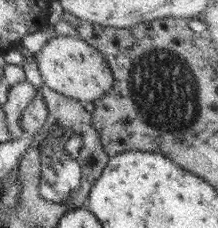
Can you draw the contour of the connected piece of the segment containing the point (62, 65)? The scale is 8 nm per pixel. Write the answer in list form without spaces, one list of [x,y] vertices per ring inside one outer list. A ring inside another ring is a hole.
[[[56,35],[35,54],[43,84],[58,94],[81,103],[96,102],[112,86],[113,75],[104,56],[79,37]]]

